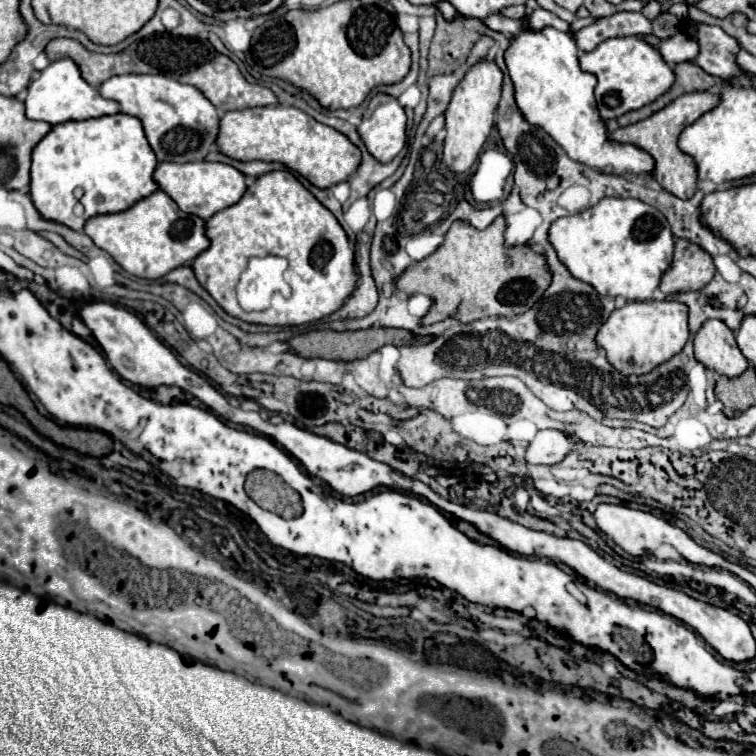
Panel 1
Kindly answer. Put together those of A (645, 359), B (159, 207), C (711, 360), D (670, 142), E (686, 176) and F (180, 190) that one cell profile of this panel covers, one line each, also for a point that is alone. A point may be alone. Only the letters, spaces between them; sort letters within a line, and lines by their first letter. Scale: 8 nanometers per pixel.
A
B
C
D E
F

